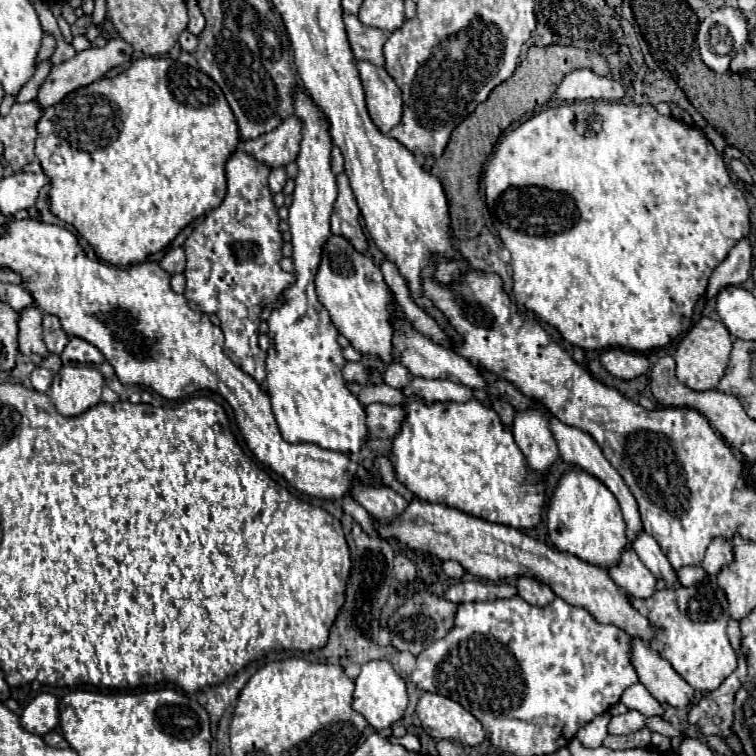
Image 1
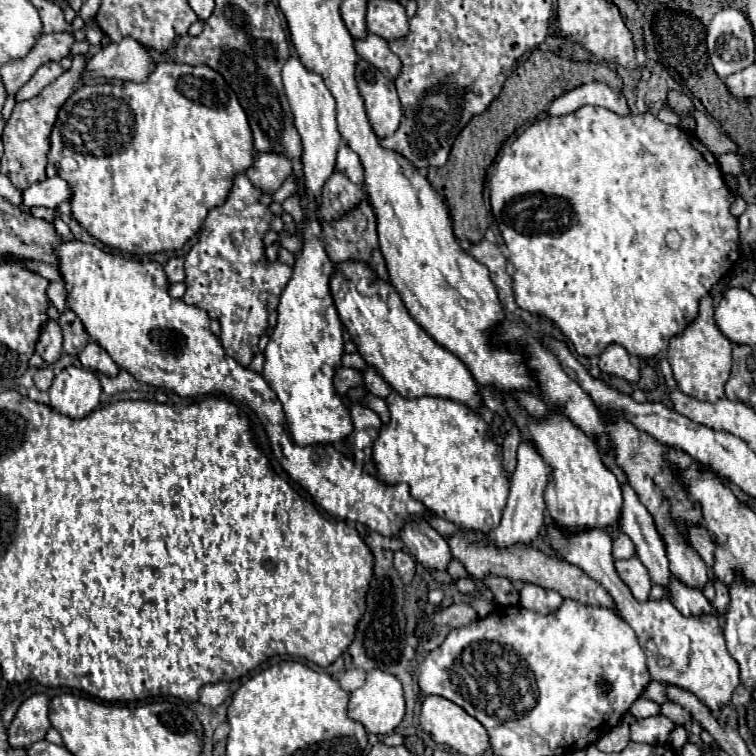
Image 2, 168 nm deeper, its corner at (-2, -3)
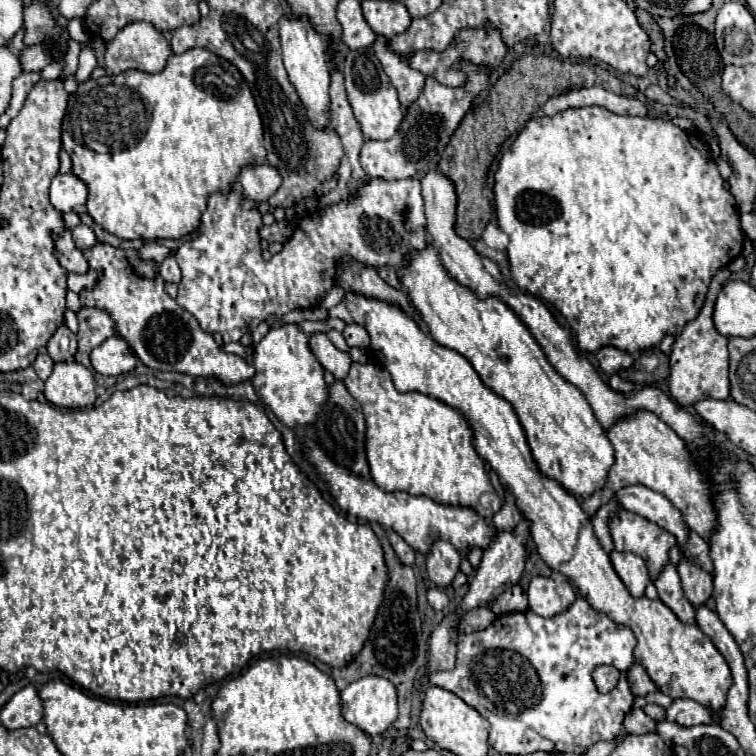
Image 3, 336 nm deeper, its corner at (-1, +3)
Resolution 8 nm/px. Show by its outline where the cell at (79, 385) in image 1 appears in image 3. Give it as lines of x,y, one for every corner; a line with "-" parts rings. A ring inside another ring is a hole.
58,362
44,382
44,396
60,408
84,408
96,400
96,382
92,372
78,362

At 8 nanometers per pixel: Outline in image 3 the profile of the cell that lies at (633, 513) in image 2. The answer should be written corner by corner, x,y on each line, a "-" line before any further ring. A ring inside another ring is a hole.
668,564
662,570
662,576
654,582
658,588
658,598
678,616
680,622
684,624
696,624
696,610
694,606
684,598
682,586
680,586
680,576
672,564

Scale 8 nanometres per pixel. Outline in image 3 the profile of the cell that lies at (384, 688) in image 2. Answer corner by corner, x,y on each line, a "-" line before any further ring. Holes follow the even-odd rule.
364,676
352,684
348,684
340,692
340,704
342,704
342,716
346,722
360,728
364,734
376,736
382,734
398,716
396,708
396,688
390,684
390,680
382,676

